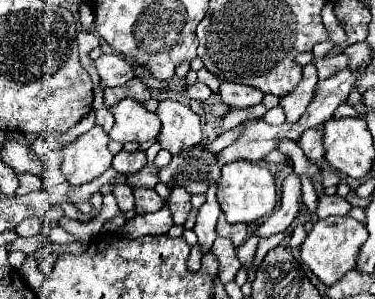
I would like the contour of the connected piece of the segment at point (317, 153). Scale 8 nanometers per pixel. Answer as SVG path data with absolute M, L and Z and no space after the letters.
M312 127L312 129L304 131L302 137L298 139L298 147L304 151L304 155L310 161L322 161L324 159L324 151L322 151L322 133L320 133L320 127Z

